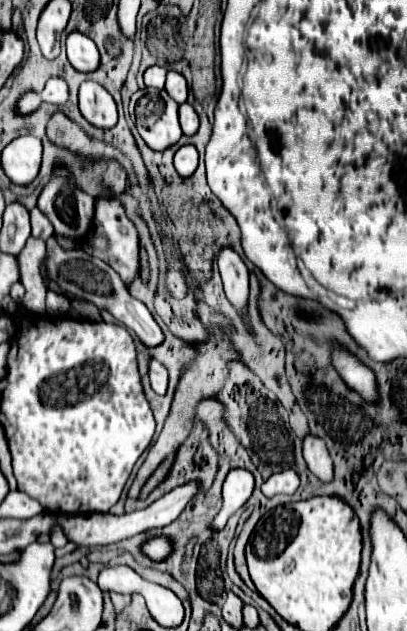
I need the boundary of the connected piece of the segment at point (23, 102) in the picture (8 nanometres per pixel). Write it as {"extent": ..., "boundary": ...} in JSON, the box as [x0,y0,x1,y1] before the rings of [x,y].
{"extent":[17,92,43,114],"boundary":[[[27,92],[21,96],[21,100],[17,102],[17,112],[23,112],[23,114],[29,114],[29,112],[35,112],[35,108],[39,108],[39,104],[43,102],[43,98],[35,92]]]}

